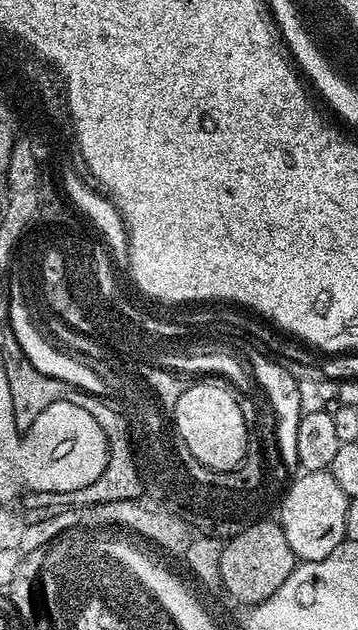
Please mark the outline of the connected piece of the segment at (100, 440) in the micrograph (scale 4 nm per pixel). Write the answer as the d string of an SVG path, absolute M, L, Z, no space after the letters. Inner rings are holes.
M54 401L34 419L34 425L36 429L30 427L28 433L23 434L28 438L28 445L22 446L30 450L30 455L24 457L20 465L24 465L24 473L28 473L28 481L36 485L38 495L78 491L102 475L107 466L108 441L90 411L69 401ZM69 431L72 437L68 437ZM68 457L76 457L76 461L68 461Z

